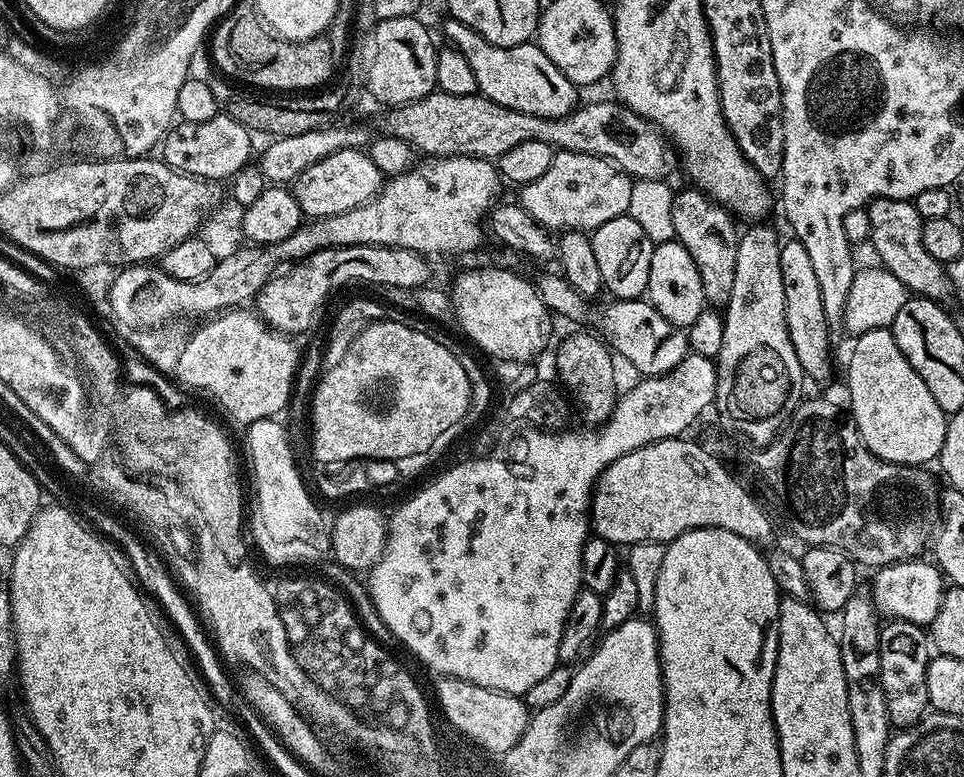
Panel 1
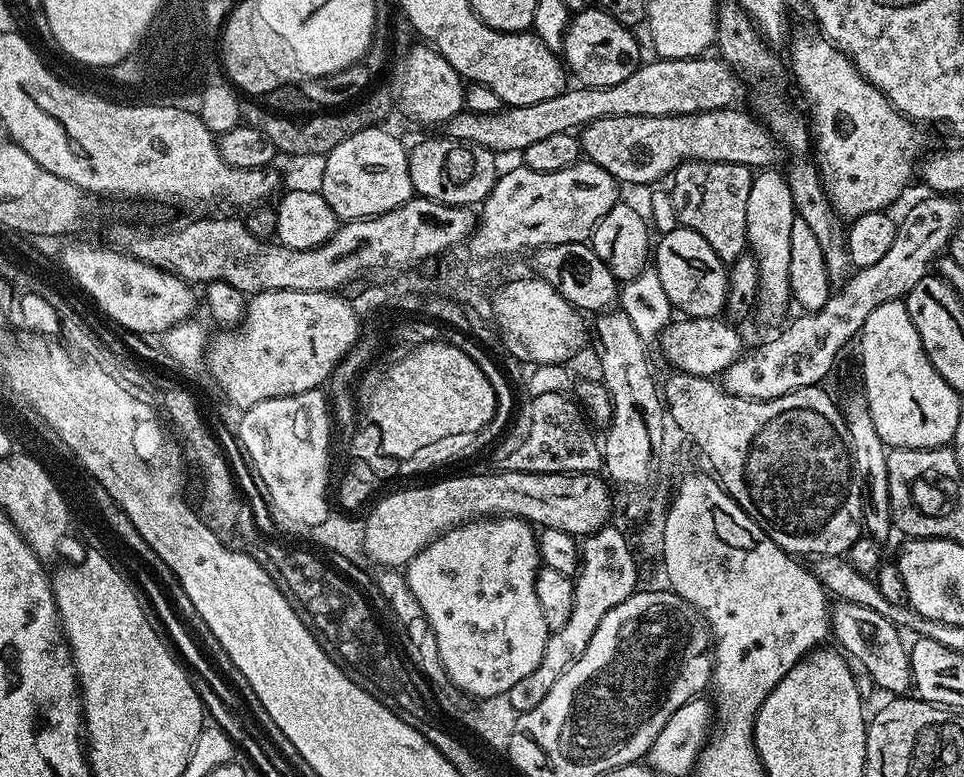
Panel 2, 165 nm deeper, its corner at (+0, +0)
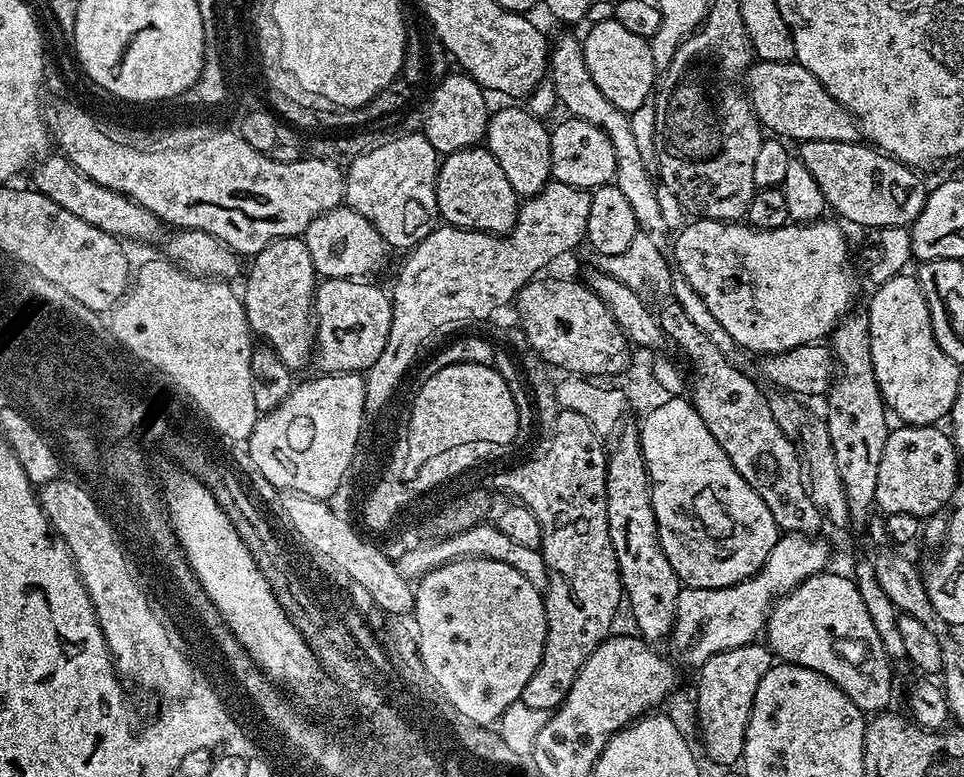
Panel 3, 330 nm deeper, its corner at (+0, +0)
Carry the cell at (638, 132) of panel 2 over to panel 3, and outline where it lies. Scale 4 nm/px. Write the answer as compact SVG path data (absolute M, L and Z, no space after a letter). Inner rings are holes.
M803 141L799 145L798 159L804 163L806 170L814 174L814 182L824 195L824 203L829 209L837 212L835 215L841 221L849 220L860 228L873 228L879 230L898 226L908 228L922 214L929 194L929 185L924 185L924 180L917 169L895 160L887 152L877 150L868 142L810 142Z

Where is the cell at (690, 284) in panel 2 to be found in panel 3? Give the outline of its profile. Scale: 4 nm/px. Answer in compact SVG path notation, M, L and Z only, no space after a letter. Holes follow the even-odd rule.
M696 218L675 233L674 264L745 352L771 354L794 350L803 344L823 341L838 321L848 315L856 296L856 272L848 257L848 240L839 228L841 225L828 219L789 222L783 228L762 230L747 222Z

